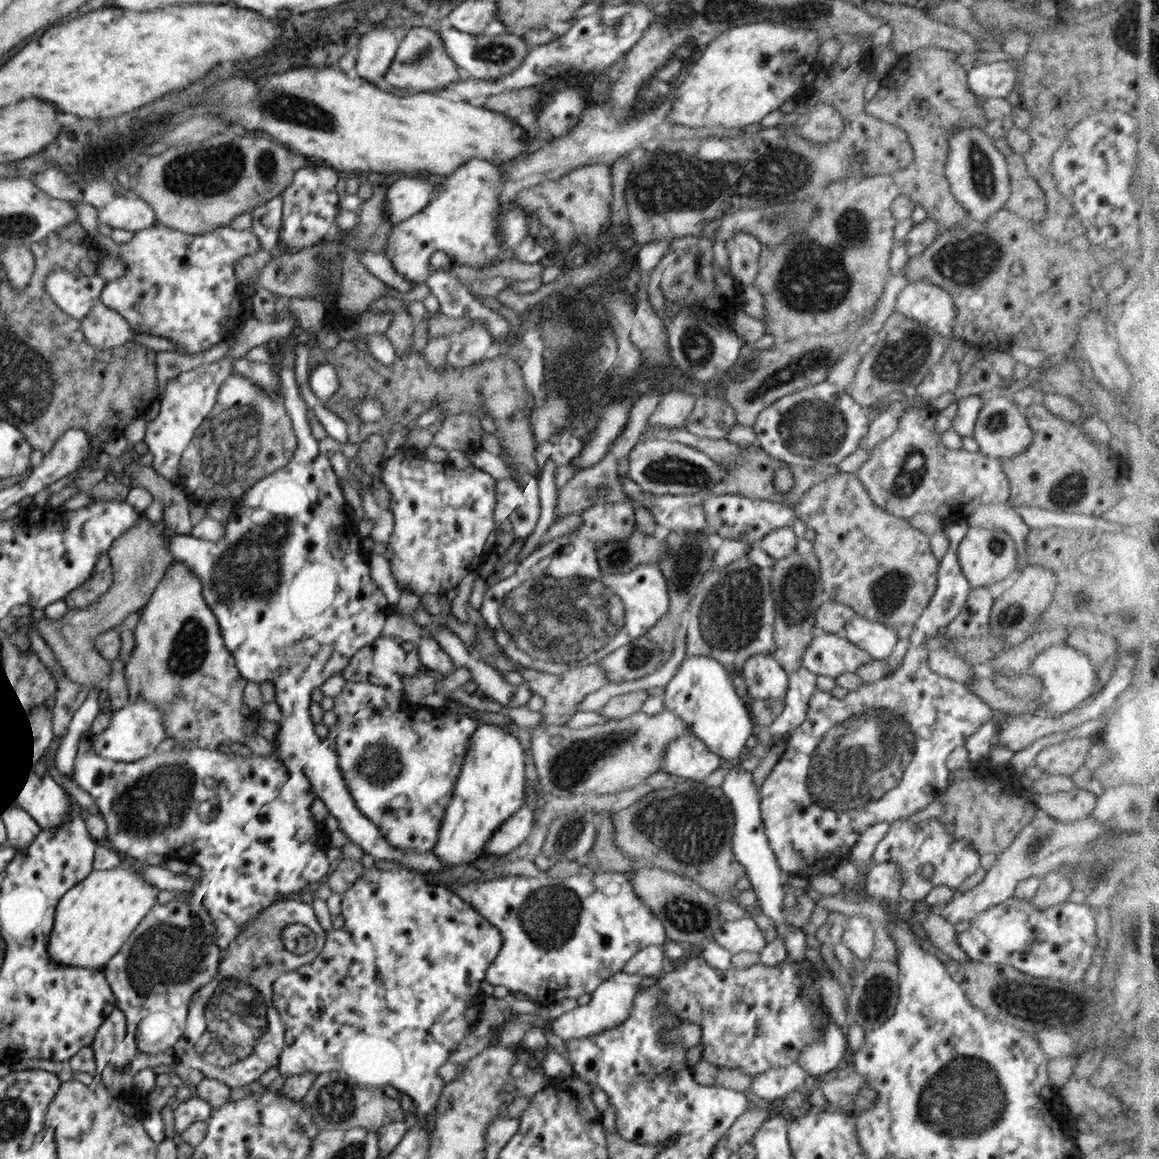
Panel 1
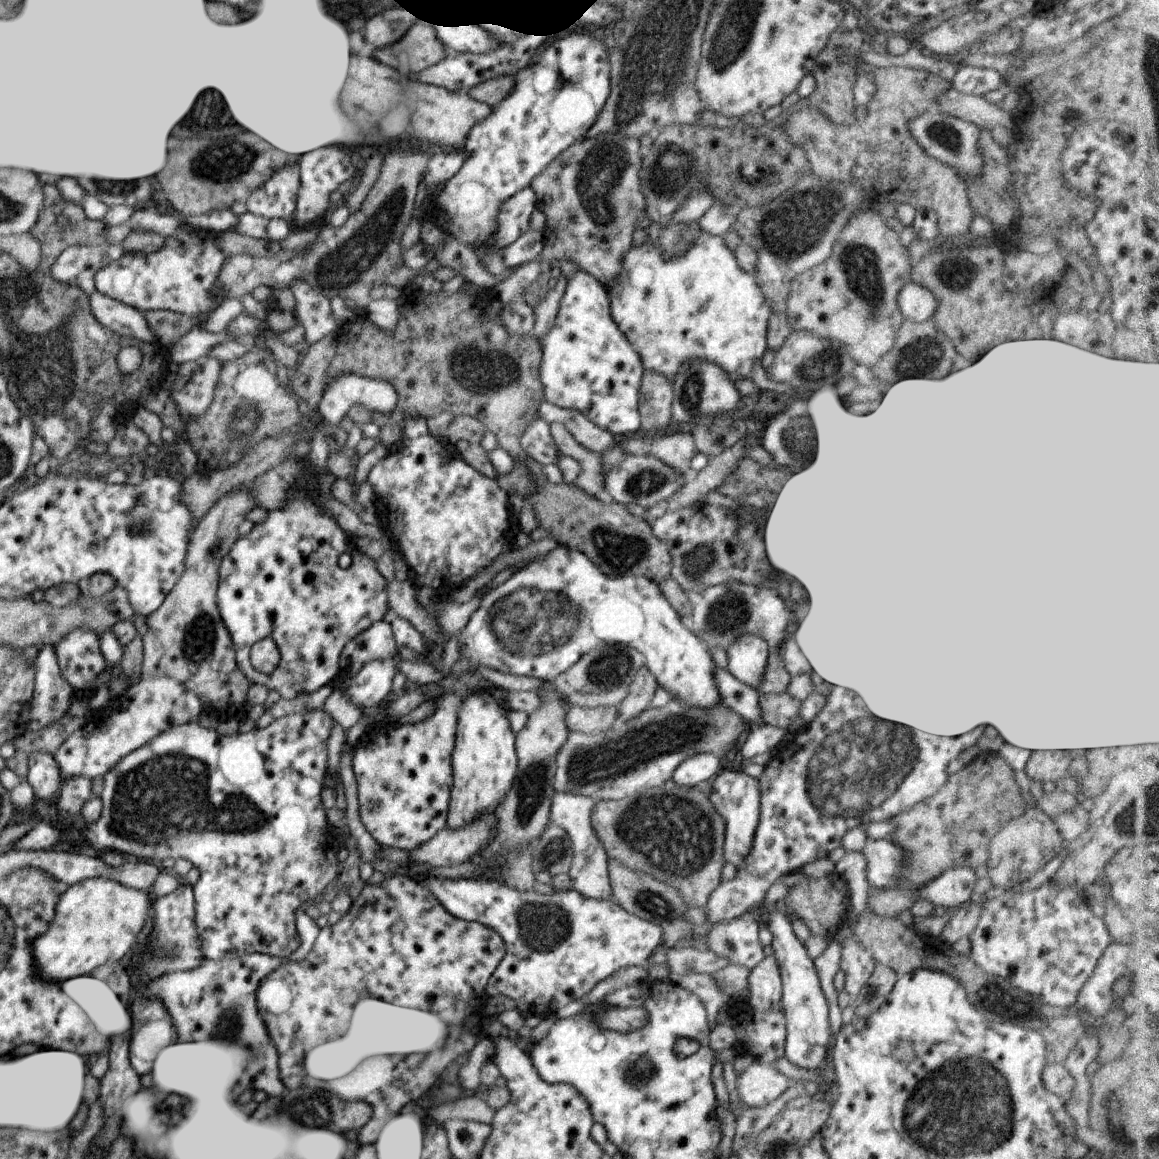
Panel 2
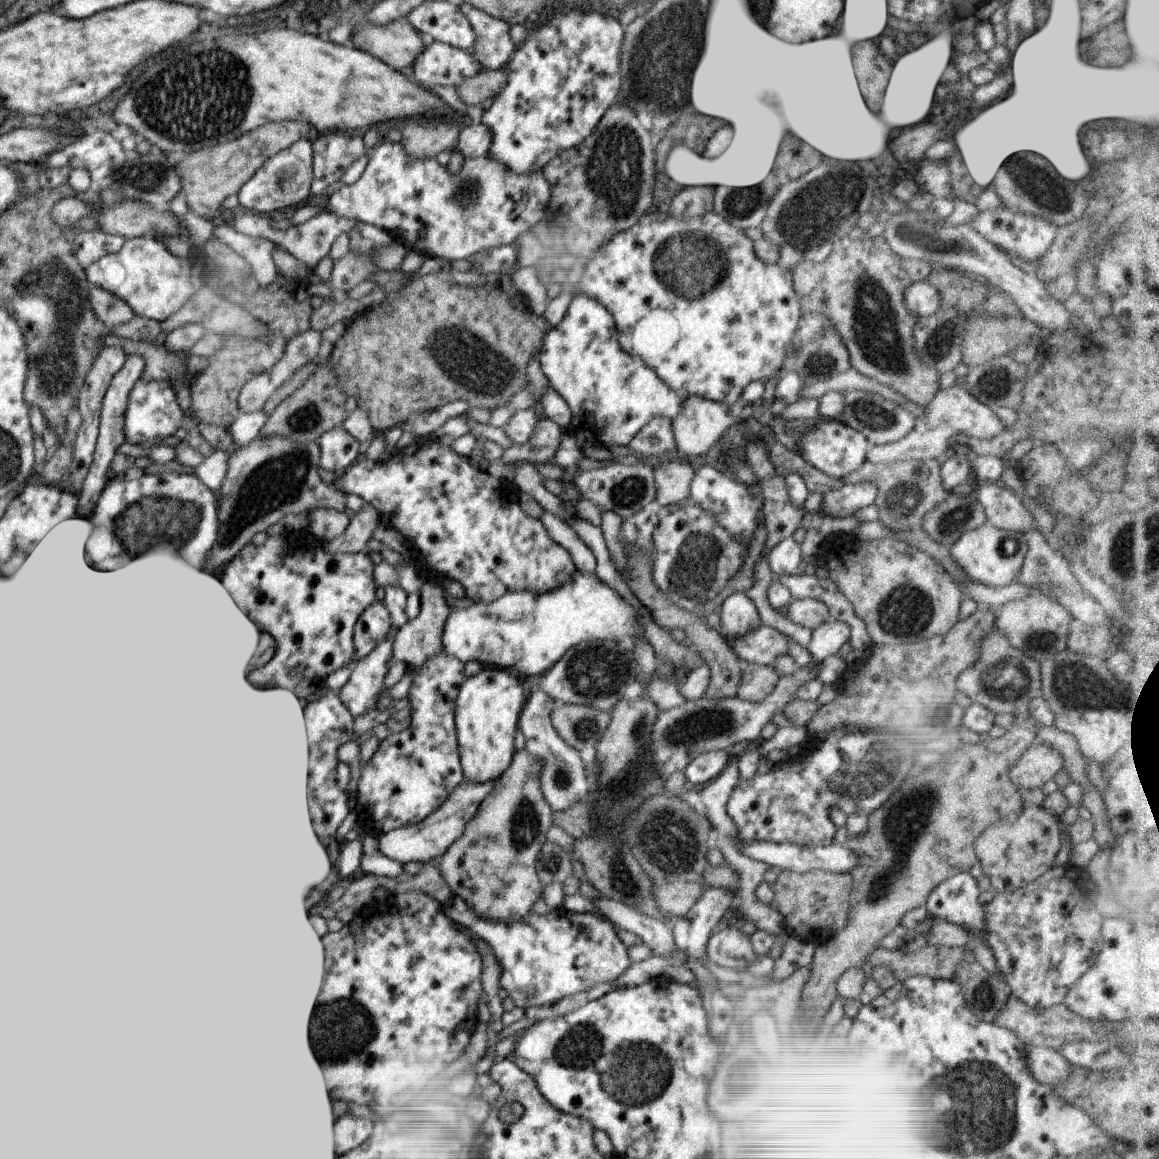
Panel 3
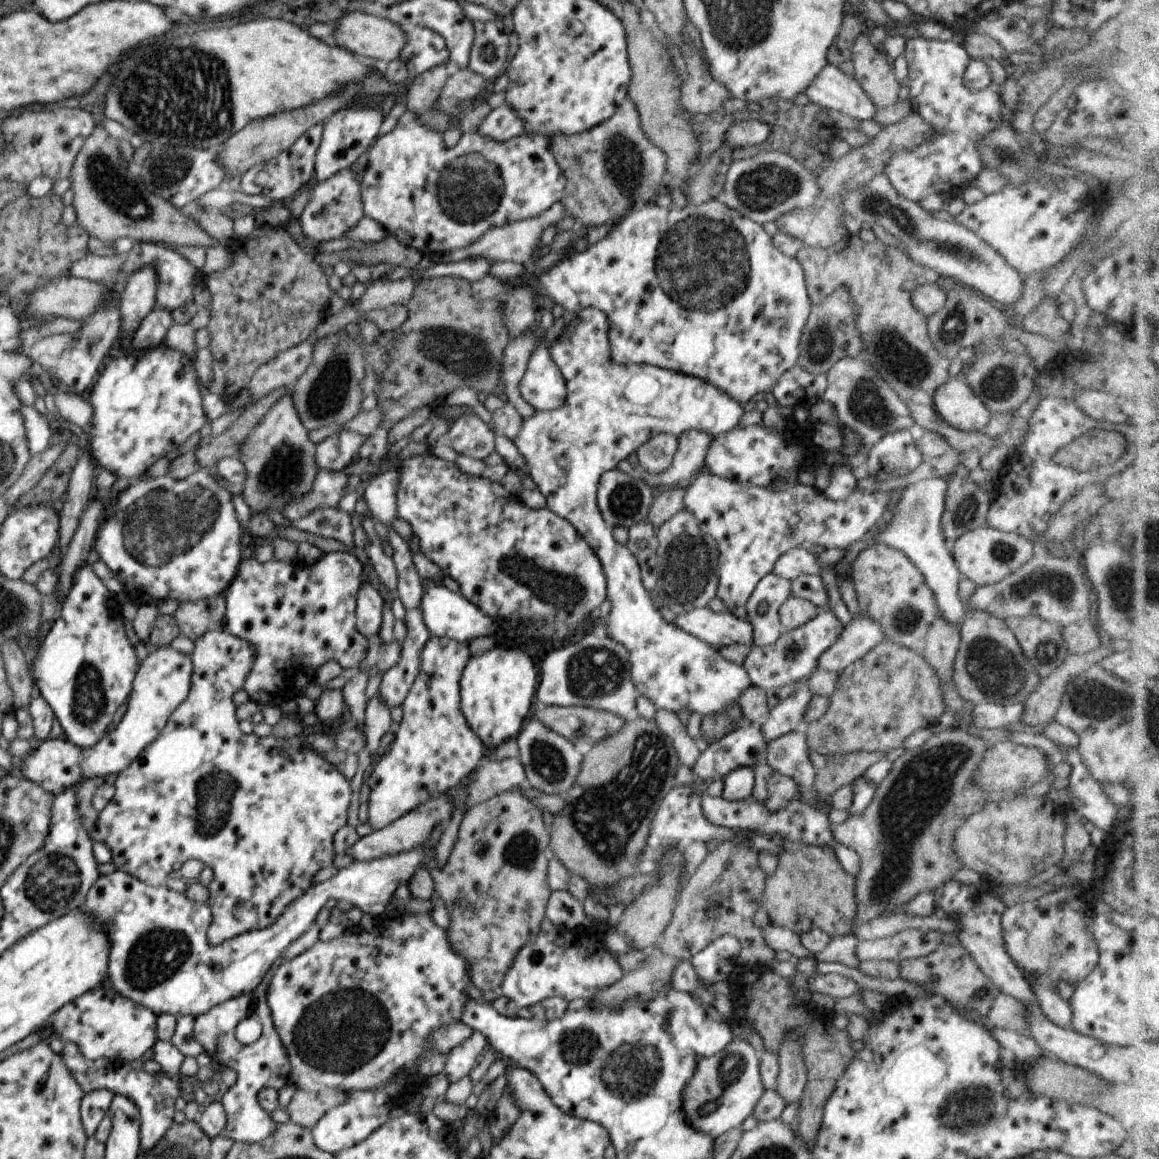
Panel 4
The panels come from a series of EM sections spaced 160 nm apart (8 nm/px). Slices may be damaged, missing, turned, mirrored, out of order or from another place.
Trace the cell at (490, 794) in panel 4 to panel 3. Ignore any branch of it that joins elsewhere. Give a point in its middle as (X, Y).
(427, 840)

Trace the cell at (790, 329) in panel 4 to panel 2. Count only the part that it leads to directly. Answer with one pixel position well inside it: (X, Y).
(702, 308)

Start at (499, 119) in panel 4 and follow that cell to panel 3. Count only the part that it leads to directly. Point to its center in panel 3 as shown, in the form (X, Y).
(474, 142)

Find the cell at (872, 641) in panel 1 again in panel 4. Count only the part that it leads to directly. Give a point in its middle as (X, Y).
(795, 655)

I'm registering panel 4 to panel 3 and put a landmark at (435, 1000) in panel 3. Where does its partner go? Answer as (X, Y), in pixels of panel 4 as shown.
(435, 1000)

